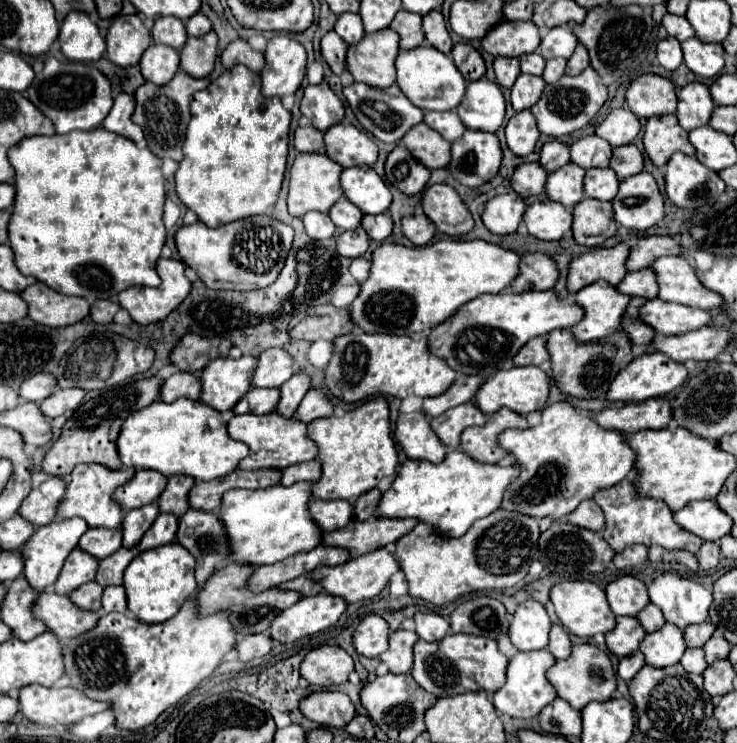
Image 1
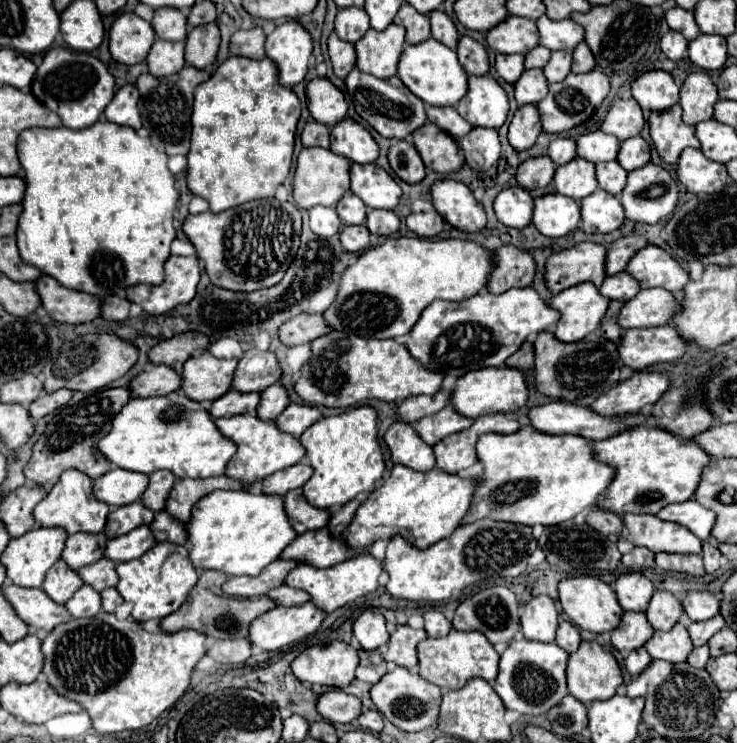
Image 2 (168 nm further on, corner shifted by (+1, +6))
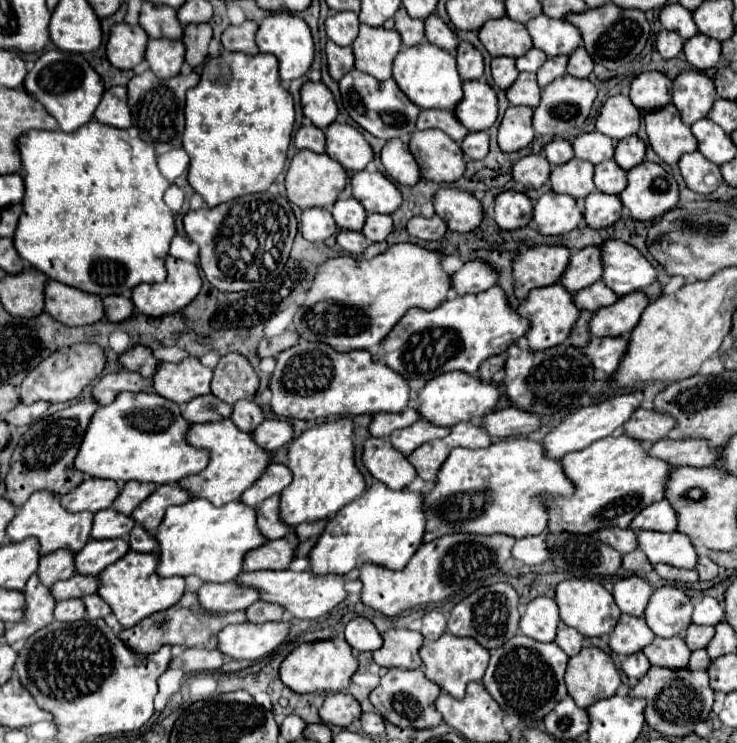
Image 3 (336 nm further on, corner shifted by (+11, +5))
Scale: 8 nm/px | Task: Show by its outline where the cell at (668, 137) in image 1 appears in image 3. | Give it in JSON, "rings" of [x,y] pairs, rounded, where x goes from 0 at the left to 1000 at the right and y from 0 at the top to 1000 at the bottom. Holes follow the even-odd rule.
{"rings":[[[915,140],[879,151],[874,156],[874,164],[885,202],[904,221],[917,221],[925,207],[944,202],[944,186],[936,178],[936,170],[923,162],[923,153]]]}

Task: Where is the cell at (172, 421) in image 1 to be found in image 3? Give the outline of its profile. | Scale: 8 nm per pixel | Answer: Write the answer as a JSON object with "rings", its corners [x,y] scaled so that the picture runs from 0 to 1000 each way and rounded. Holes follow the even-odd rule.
{"rings":[[[163,528],[157,538],[147,546],[136,546],[130,557],[125,557],[125,568],[119,571],[119,579],[114,581],[114,595],[109,598],[109,606],[100,616],[103,633],[125,641],[125,643],[141,643],[155,649],[206,649],[206,651],[236,651],[244,643],[255,638],[266,638],[282,627],[282,611],[280,606],[266,606],[252,598],[250,587],[255,581],[258,571],[247,563],[242,544],[228,541],[225,536],[209,530],[209,528]]]}

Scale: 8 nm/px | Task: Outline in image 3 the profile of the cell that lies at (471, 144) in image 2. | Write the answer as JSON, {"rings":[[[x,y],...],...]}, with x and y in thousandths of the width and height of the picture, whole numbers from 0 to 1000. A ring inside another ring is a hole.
{"rings":[[[651,178],[651,180],[635,180],[627,191],[627,202],[635,213],[640,215],[654,215],[662,207],[662,180]]]}

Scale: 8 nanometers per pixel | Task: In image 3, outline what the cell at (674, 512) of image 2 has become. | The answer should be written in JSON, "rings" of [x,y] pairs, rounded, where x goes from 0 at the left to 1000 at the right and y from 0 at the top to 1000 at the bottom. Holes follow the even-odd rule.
{"rings":[[[904,673],[877,681],[852,708],[858,716],[866,713],[890,713],[890,716],[915,716],[917,713],[917,689]]]}

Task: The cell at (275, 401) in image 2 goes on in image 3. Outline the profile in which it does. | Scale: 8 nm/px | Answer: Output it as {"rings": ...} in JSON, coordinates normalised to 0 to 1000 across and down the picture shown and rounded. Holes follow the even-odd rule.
{"rings":[[[326,538],[318,544],[318,555],[315,555],[315,568],[320,571],[323,579],[328,581],[345,581],[347,573],[355,571],[358,560],[350,544],[345,544],[345,538]]]}

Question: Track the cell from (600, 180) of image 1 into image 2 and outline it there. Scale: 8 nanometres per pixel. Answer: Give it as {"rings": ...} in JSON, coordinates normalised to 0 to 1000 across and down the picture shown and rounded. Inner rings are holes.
{"rings":[[[822,217],[817,222],[809,222],[809,244],[814,254],[839,262],[849,249],[849,230],[836,217]]]}

